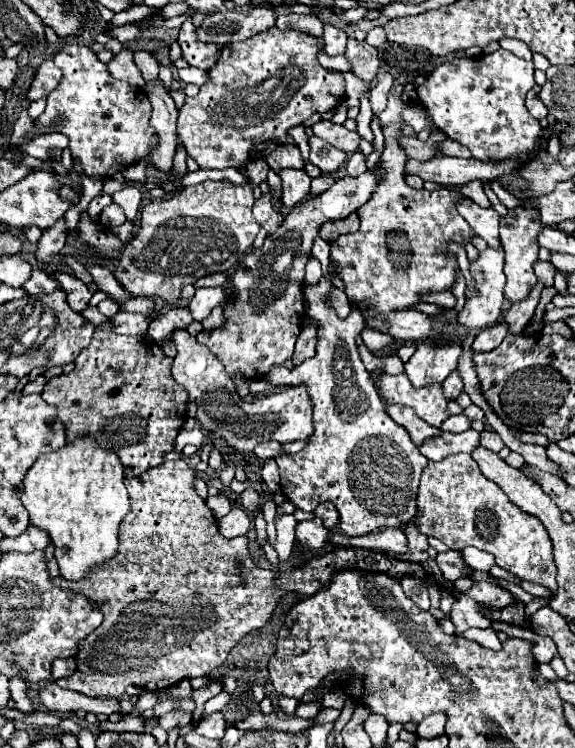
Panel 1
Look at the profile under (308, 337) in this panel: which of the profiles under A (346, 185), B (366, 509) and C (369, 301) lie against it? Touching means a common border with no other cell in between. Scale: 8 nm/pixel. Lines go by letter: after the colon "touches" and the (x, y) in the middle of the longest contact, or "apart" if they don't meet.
A: touches (296, 340)
B: touches (315, 341)
C: apart

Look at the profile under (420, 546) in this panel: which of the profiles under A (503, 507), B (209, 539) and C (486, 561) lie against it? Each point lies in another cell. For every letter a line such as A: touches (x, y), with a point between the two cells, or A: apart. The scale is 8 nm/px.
A: touches (418, 529)
B: touches (407, 561)
C: apart

